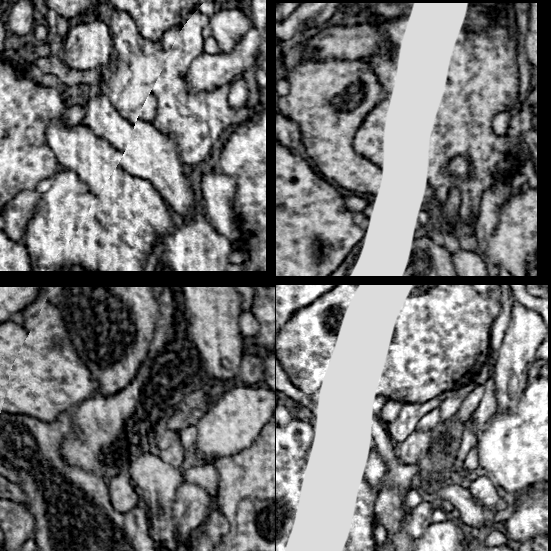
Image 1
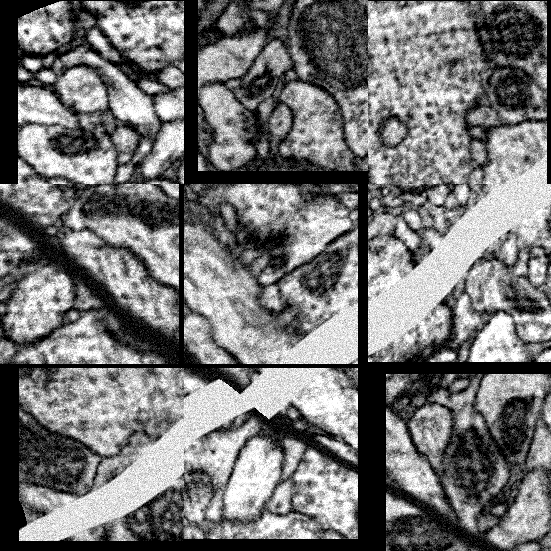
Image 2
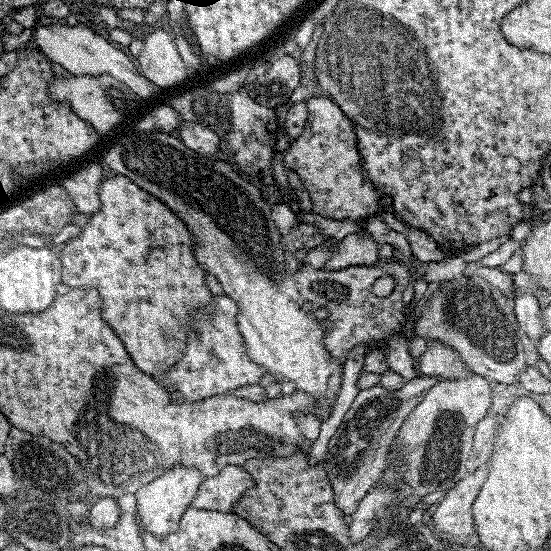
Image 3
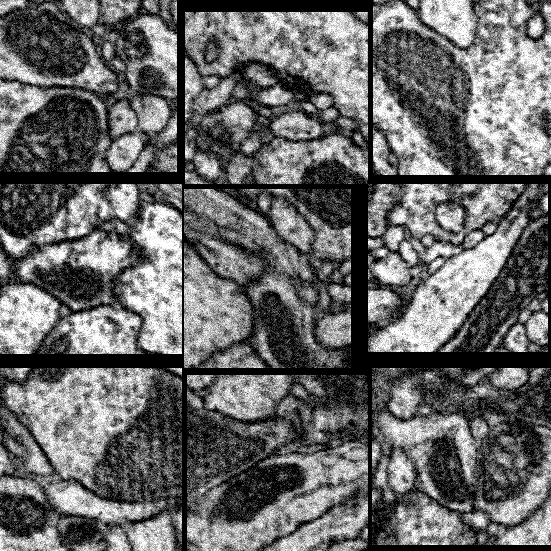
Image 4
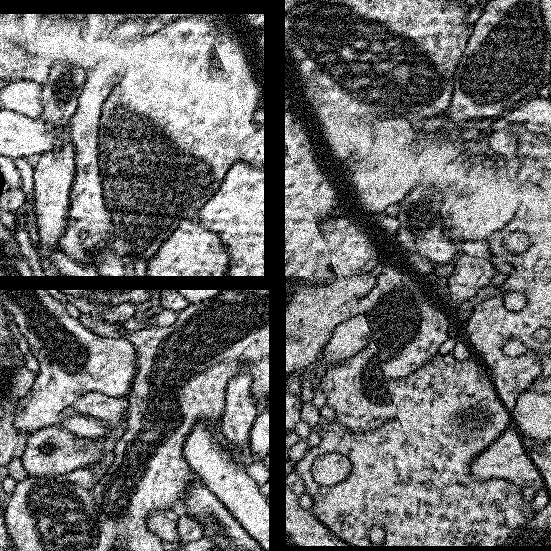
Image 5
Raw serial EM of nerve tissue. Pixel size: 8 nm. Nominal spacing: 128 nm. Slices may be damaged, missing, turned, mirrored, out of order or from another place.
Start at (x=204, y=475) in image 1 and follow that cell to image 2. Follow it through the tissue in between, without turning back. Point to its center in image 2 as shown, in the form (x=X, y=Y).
(x=98, y=383)

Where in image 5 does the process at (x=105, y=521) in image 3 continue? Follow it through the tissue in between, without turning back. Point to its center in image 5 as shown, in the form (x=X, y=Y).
(x=24, y=98)

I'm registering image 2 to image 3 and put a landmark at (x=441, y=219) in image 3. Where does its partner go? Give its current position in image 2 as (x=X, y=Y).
(x=412, y=177)

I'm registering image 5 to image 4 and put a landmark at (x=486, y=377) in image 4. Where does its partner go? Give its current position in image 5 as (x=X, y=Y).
(x=154, y=496)

